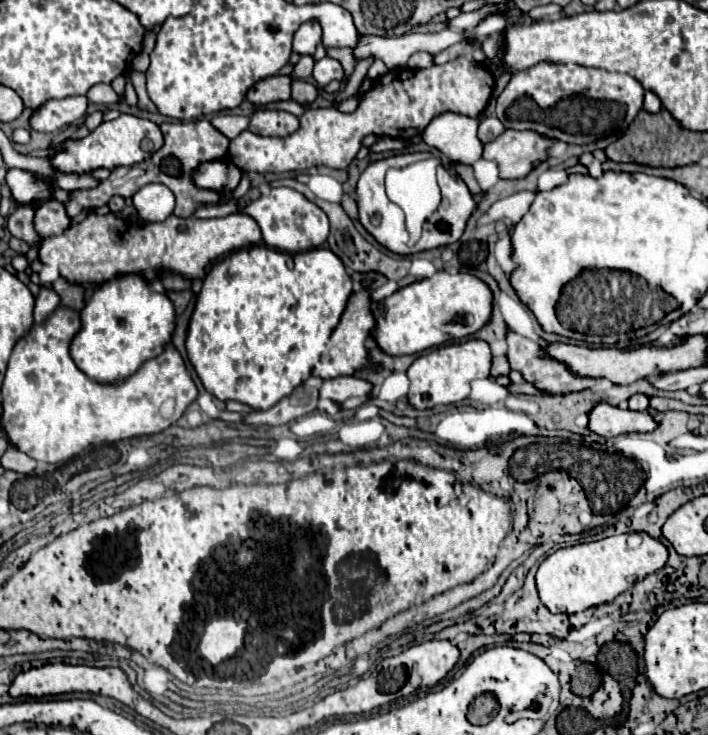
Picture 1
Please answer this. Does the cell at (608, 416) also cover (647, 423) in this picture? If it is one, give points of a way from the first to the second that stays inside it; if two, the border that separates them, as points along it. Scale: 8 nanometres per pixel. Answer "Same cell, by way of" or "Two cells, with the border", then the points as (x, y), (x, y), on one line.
Same cell, by way of (627, 422)

